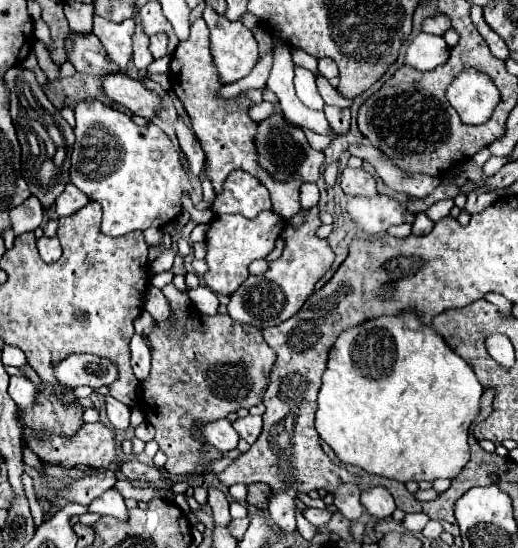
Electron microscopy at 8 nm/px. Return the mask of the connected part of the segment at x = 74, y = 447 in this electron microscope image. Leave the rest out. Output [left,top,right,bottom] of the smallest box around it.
[29,423,117,469]

